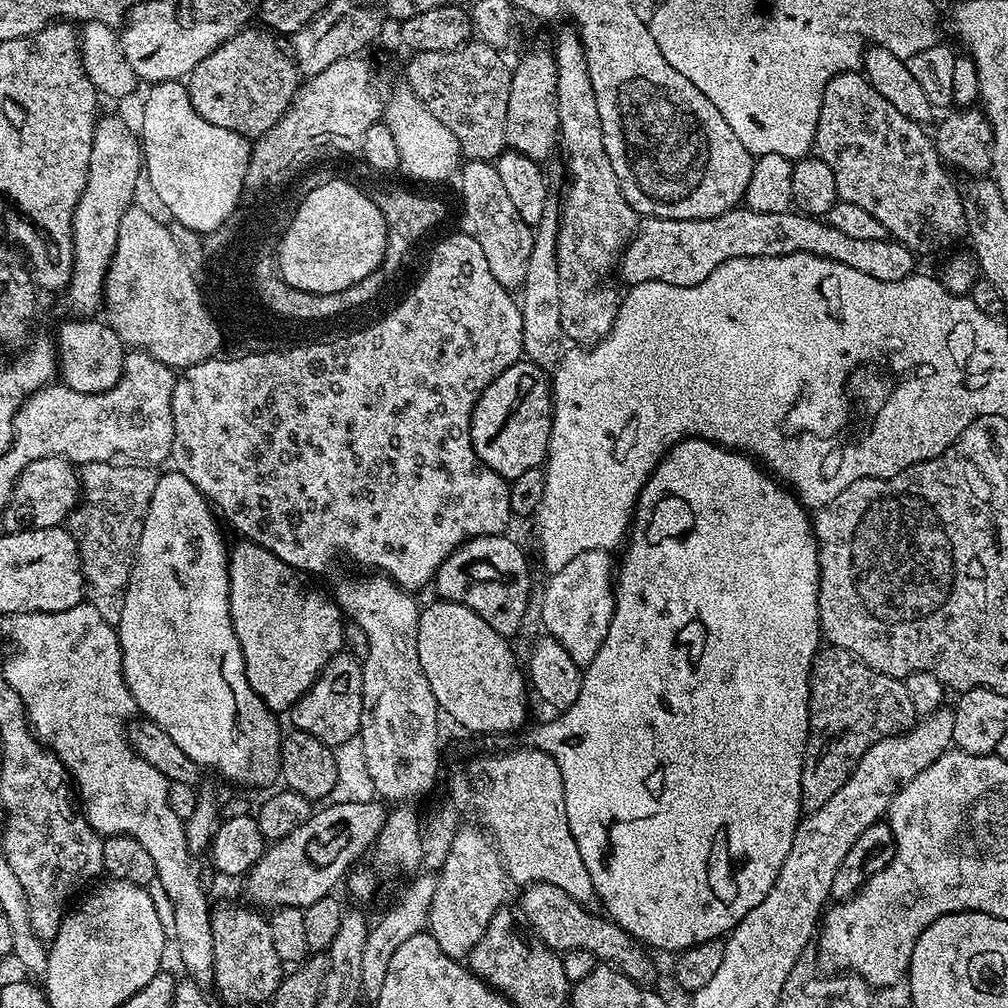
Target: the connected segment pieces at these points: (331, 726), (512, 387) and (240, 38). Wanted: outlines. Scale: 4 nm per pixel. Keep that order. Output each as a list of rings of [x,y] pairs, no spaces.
[[[341,654],[320,671],[320,677],[306,690],[297,704],[292,705],[291,727],[297,732],[308,732],[318,742],[335,746],[357,739],[362,722],[362,674],[361,661],[355,656]]]
[[[522,358],[514,366],[502,370],[478,398],[472,411],[472,445],[476,457],[503,480],[512,481],[525,470],[539,468],[547,461],[550,430],[552,429],[552,386],[547,371]]]
[[[252,27],[241,28],[214,54],[202,58],[186,77],[186,87],[194,110],[206,122],[234,130],[240,136],[257,138],[266,135],[296,99],[298,69],[291,55],[280,49],[281,41],[273,33]]]

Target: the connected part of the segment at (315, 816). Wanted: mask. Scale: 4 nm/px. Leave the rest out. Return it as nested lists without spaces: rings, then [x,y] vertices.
[[[379,799],[370,802],[342,802],[341,804],[329,803],[328,808],[313,811],[312,816],[298,830],[286,834],[286,838],[269,843],[264,849],[264,856],[246,874],[248,880],[248,896],[253,905],[261,909],[268,908],[299,908],[305,910],[323,896],[335,893],[336,883],[343,881],[348,873],[353,871],[356,859],[364,851],[375,845],[378,834],[386,822],[389,809]]]

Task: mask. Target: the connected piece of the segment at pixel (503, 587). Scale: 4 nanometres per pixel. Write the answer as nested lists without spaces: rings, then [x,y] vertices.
[[[508,534],[473,536],[464,541],[445,558],[434,581],[439,599],[465,604],[506,638],[515,637],[519,632],[527,599],[534,587],[528,560],[510,537]]]

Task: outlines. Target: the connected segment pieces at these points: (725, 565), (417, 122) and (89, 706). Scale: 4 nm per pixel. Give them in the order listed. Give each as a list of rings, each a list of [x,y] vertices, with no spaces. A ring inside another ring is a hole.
[[[687,438],[677,440],[672,447],[664,453],[660,463],[650,474],[647,482],[642,486],[640,496],[636,500],[634,519],[630,525],[630,535],[623,545],[624,557],[619,557],[618,567],[614,572],[614,595],[616,605],[610,622],[610,630],[606,630],[606,638],[594,654],[594,662],[590,662],[583,669],[582,690],[579,691],[578,700],[568,709],[561,711],[556,716],[557,720],[548,720],[540,724],[532,732],[531,747],[541,748],[558,762],[558,770],[562,770],[562,786],[566,798],[566,818],[570,826],[570,834],[578,846],[578,854],[582,854],[582,862],[586,862],[586,870],[590,874],[592,891],[595,899],[600,899],[600,904],[605,908],[607,919],[612,920],[622,930],[632,935],[633,940],[647,946],[649,949],[661,948],[664,952],[679,954],[685,952],[690,946],[698,946],[707,940],[723,937],[731,932],[762,898],[774,886],[778,878],[778,870],[782,870],[782,862],[786,854],[790,854],[790,846],[794,838],[794,830],[802,819],[800,795],[802,794],[802,766],[804,765],[804,746],[808,742],[808,699],[810,686],[808,674],[812,670],[812,663],[817,652],[822,647],[822,633],[820,630],[820,615],[818,614],[817,593],[820,592],[820,553],[814,535],[814,524],[803,504],[787,487],[781,486],[763,467],[758,466],[752,456],[743,451],[733,451],[721,444],[709,440]]]
[[[410,90],[396,92],[384,105],[382,123],[394,134],[394,146],[398,146],[399,171],[416,180],[444,180],[455,173],[462,164],[458,138],[430,114],[428,107]]]
[[[87,602],[61,612],[22,612],[11,617],[7,624],[13,652],[5,658],[2,674],[6,682],[14,686],[33,733],[67,768],[88,825],[101,837],[138,838],[150,858],[154,858],[156,879],[160,880],[162,890],[166,890],[174,906],[178,930],[174,947],[180,955],[180,964],[197,984],[211,985],[214,980],[214,934],[210,903],[207,894],[200,889],[200,876],[192,865],[194,855],[187,846],[185,821],[178,818],[168,801],[169,780],[150,766],[150,762],[143,760],[126,739],[126,722],[137,715],[138,709],[132,691],[126,686],[117,629],[107,624],[102,614],[98,614],[98,610]]]

